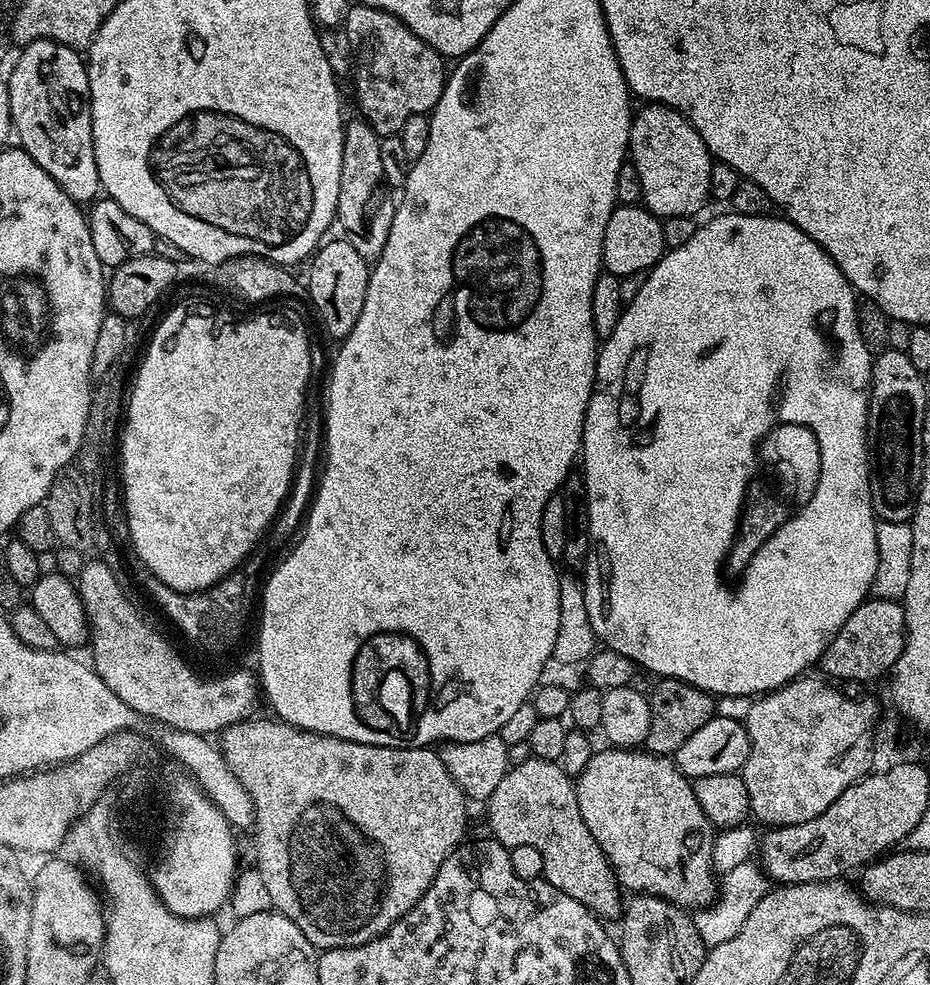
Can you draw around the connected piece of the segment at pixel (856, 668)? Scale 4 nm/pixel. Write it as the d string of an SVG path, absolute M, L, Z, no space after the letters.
M869 598L846 618L846 626L838 630L836 637L820 655L819 667L824 667L823 675L836 682L859 680L869 682L879 676L887 677L902 654L906 634L906 614L900 600L878 600Z

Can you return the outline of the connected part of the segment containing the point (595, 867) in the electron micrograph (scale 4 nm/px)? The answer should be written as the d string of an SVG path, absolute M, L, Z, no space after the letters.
M529 759L517 768L509 767L486 801L491 839L509 850L514 846L534 846L542 853L543 879L550 886L582 902L601 921L615 921L622 912L622 889L602 846L594 842L594 834L582 822L573 777L566 775L557 761Z

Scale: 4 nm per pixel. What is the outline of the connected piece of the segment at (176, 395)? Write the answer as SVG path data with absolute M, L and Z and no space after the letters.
M176 304L160 320L144 361L136 372L126 396L126 419L122 424L120 468L124 471L122 501L127 512L130 545L136 556L166 586L178 592L200 592L214 586L237 571L236 567L256 548L272 519L280 512L288 491L292 488L292 475L296 472L296 443L300 440L300 419L304 416L304 395L308 392L308 379L312 376L312 344L308 332L296 320L287 320L276 312L260 312L235 324L208 304Z

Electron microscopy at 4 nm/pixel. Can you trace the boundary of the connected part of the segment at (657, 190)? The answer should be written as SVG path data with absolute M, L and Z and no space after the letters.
M651 102L643 107L633 115L628 139L630 163L638 170L638 182L642 186L643 207L661 218L695 217L696 211L710 200L710 170L714 157L708 153L698 130L694 130L681 112Z

